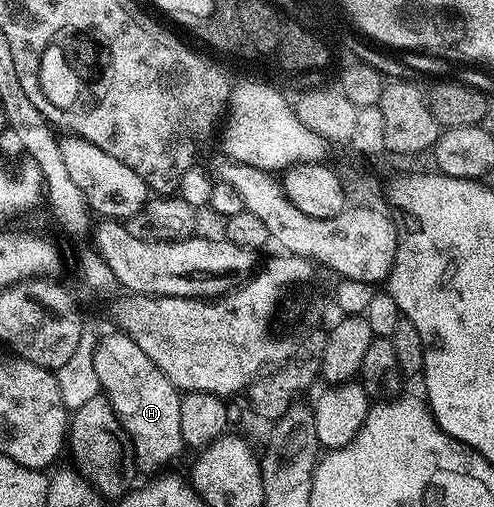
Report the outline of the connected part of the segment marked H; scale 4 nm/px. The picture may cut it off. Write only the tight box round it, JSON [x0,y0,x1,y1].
[94,330,184,474]

